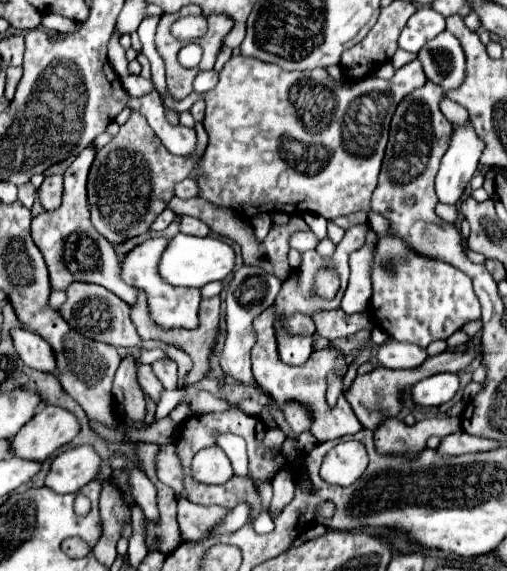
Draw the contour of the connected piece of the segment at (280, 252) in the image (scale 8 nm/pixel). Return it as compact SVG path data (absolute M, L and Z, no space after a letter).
M291 216L289 224L285 226L275 226L265 238L265 250L269 256L269 264L275 272L275 278L283 280L287 278L287 250L289 250L289 238L297 230L309 230L305 220L301 216Z

